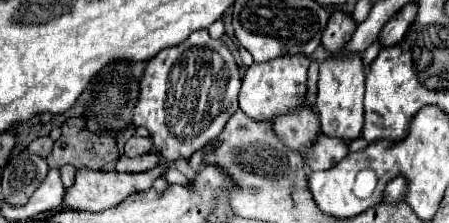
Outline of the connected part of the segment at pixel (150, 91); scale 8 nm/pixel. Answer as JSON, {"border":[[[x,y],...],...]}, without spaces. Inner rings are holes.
{"border":[[[193,31],[177,47],[159,51],[141,77],[141,93],[133,111],[133,125],[145,127],[165,161],[189,159],[195,151],[215,139],[233,111],[239,109],[237,95],[241,87],[239,67],[223,43],[209,37],[207,31]]]}

